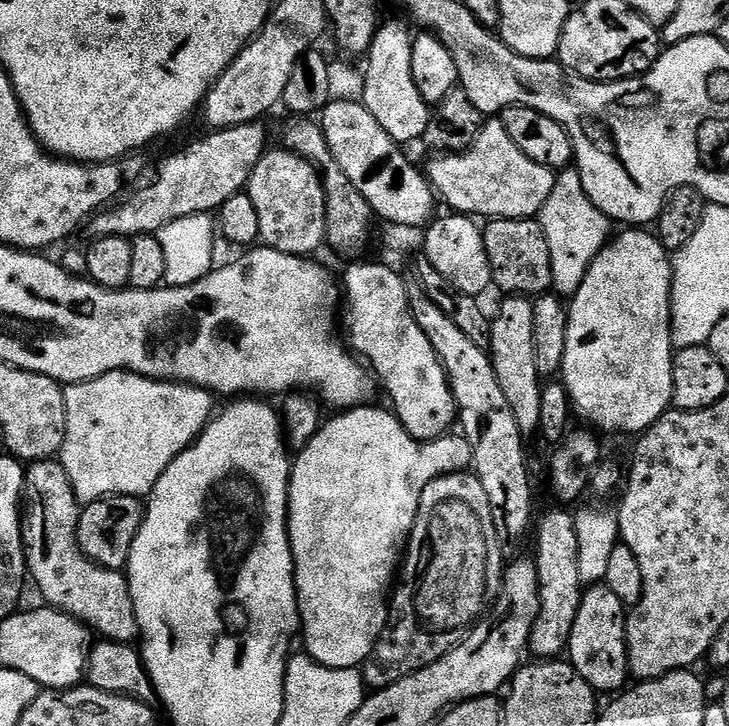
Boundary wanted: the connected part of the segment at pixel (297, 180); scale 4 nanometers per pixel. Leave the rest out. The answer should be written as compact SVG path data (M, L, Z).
M265 151L263 158L254 166L248 179L247 194L258 210L260 240L267 247L291 256L311 257L326 244L328 222L326 220L326 194L321 173L293 152Z

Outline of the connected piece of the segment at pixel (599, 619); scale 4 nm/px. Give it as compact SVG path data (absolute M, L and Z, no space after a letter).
M603 582L591 585L581 595L578 618L574 618L574 630L570 630L566 656L597 694L619 693L629 683L627 625L625 604L618 602L616 595Z

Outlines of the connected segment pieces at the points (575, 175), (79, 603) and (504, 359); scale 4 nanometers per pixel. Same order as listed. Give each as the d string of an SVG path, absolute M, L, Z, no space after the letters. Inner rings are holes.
M575 168L563 169L557 175L555 188L543 206L540 221L550 245L553 291L562 298L574 297L593 258L611 237L612 222L590 201L582 186L580 172Z
M55 459L38 460L29 463L26 468L26 515L22 520L24 530L24 555L26 568L36 579L40 592L44 595L45 605L59 608L68 616L73 616L89 629L97 628L105 640L119 644L132 644L139 637L140 627L136 621L136 611L132 595L128 589L128 577L123 571L104 568L80 553L76 541L76 531L80 521L81 503L74 494L74 486L66 474L63 464Z
M509 295L500 304L500 313L490 320L490 355L494 374L498 374L498 386L502 386L502 394L506 394L506 402L510 402L510 410L514 410L514 422L518 422L518 430L525 434L539 433L542 407L542 377L538 374L538 366L534 366L534 310L532 300L527 296Z

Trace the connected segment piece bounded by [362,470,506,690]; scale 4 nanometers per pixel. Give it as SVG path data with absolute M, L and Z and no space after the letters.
M465 470L432 480L420 499L416 524L412 528L406 559L402 564L402 575L390 600L388 624L362 665L365 685L372 690L390 686L438 662L438 658L445 656L451 648L457 648L500 595L500 588L494 586L492 575L494 568L506 567L503 555L505 553L497 537L490 510L490 498L486 498L486 490L482 490L480 479L471 471Z

